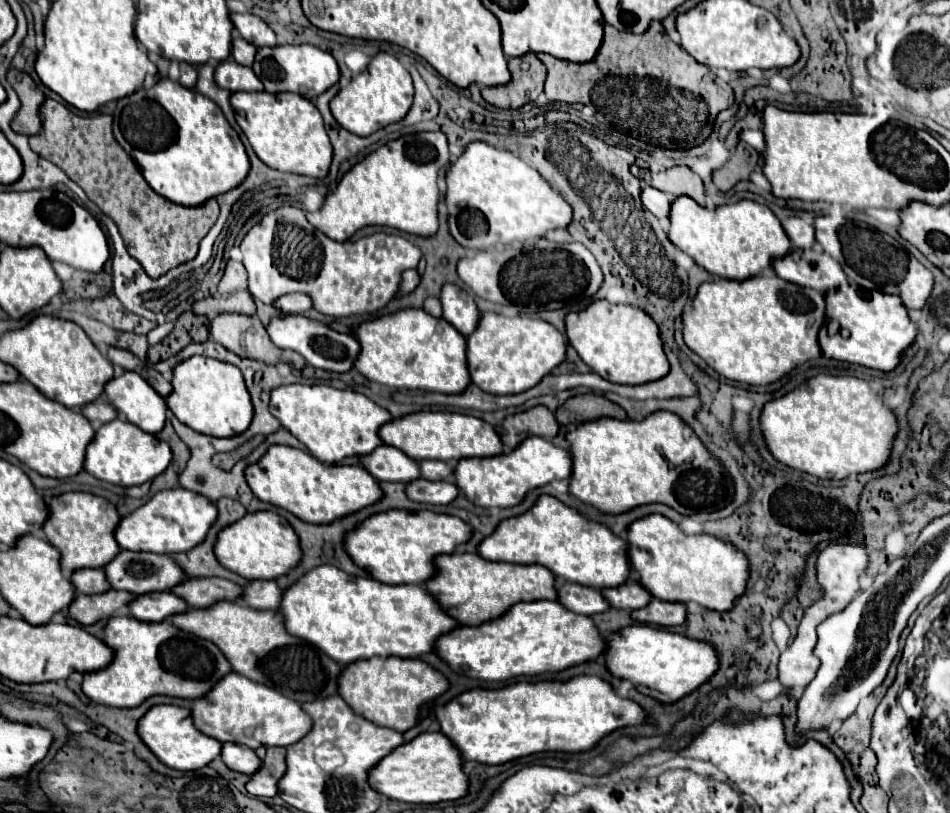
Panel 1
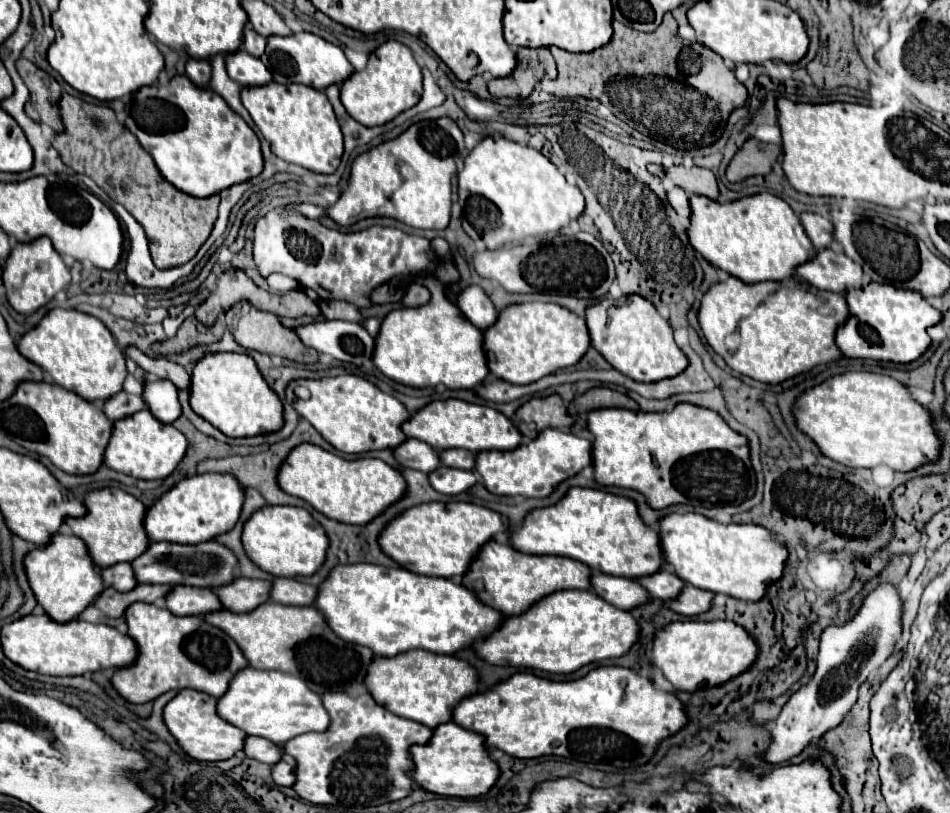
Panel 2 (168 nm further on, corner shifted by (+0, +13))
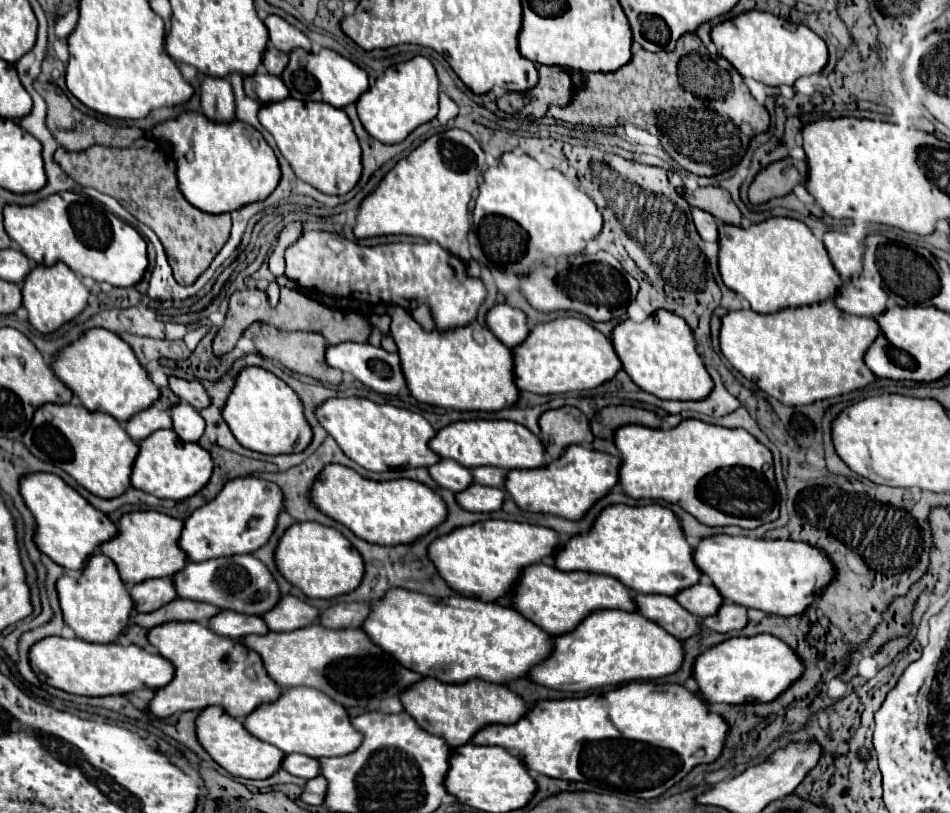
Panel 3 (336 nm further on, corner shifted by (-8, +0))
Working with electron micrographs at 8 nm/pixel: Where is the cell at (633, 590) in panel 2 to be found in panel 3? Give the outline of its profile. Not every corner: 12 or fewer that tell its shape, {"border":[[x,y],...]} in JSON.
{"border":[[635,595],[637,613],[677,639],[699,633],[701,619],[669,595]]}

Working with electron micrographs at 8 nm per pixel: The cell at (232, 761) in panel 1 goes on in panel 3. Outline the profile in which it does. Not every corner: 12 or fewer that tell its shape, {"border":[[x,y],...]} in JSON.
{"border":[[287,755],[283,769],[313,779],[321,775],[319,759]]}

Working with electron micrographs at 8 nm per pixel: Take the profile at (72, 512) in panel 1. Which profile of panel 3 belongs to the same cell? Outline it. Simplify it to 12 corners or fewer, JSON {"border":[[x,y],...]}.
{"border":[[127,513],[101,545],[121,579],[171,577],[187,563],[183,521]]}

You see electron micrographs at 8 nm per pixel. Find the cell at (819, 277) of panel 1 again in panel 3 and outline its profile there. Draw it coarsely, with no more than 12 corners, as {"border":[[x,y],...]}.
{"border":[[873,279],[841,287],[835,305],[851,315],[877,317],[887,293]]}

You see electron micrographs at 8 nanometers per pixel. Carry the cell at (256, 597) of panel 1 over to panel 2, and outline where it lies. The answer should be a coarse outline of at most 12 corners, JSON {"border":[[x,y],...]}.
{"border":[[273,578],[269,600],[309,606],[315,586],[293,578]]}

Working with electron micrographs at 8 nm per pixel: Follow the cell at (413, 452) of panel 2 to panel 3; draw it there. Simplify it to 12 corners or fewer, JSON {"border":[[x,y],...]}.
{"border":[[453,459],[429,467],[429,473],[453,493],[473,483],[471,469]]}

